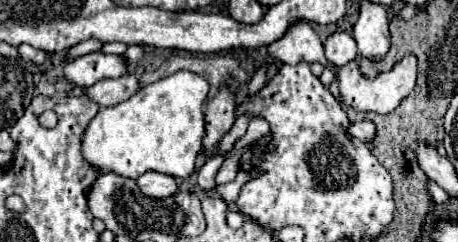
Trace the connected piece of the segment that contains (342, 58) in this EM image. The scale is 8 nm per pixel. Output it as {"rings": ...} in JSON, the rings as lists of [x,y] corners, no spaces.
{"rings":[[[337,30],[335,34],[331,34],[325,42],[325,56],[327,60],[341,68],[345,66],[347,62],[355,60],[357,58],[357,44],[355,44],[355,38],[343,30]]]}

